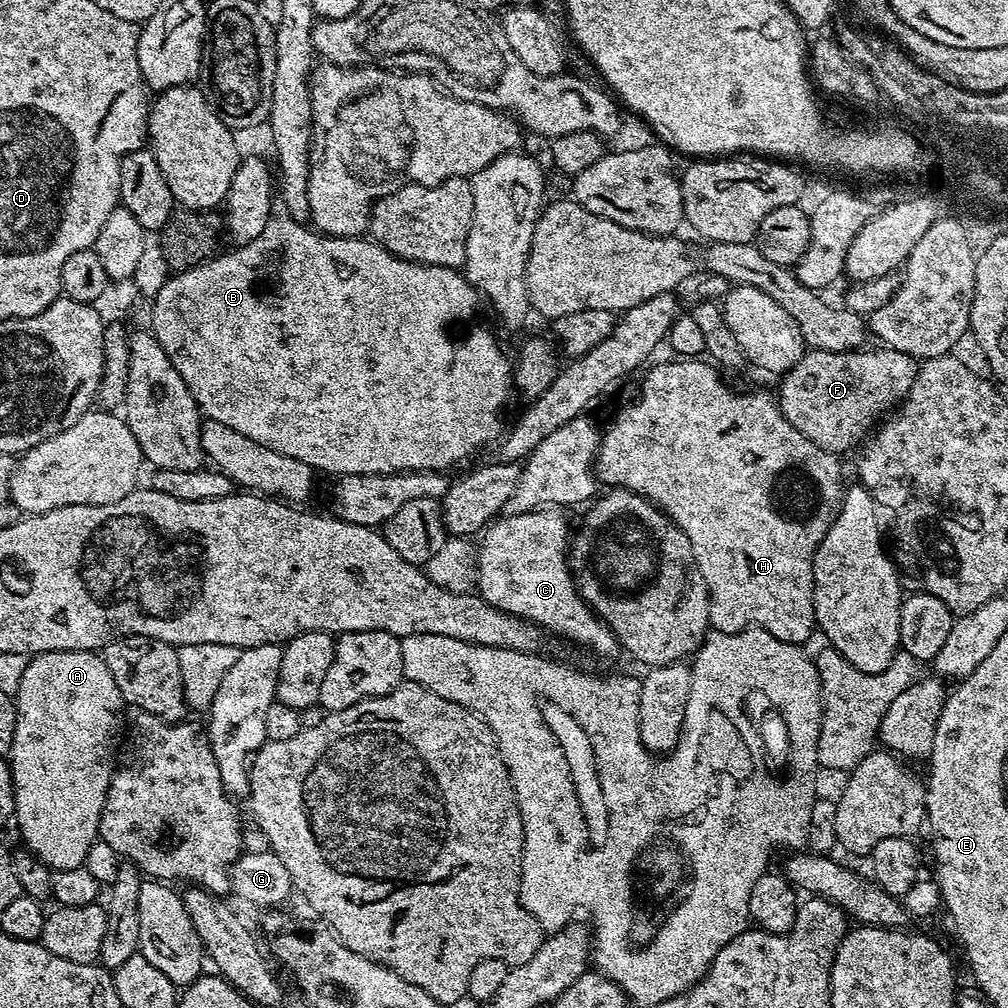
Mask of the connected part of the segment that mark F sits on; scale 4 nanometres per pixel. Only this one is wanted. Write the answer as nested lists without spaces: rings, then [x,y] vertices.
[[[876,346],[873,352],[864,351],[808,350],[789,372],[783,373],[781,380],[784,381],[780,384],[780,392],[778,391],[782,414],[788,419],[790,426],[794,426],[794,430],[802,430],[802,434],[806,434],[806,438],[810,438],[814,446],[822,446],[822,450],[845,454],[856,443],[859,445],[877,427],[881,417],[891,413],[907,398],[909,390],[914,386],[914,378],[920,369],[915,356],[883,346]]]

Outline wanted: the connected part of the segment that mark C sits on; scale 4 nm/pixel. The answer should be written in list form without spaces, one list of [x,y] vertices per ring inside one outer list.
[[[556,506],[535,508],[533,512],[513,511],[484,529],[484,541],[478,544],[478,595],[506,614],[540,625],[545,633],[557,632],[568,640],[588,644],[589,650],[600,656],[612,656],[618,652],[616,635],[580,597],[572,579],[568,567],[570,528],[568,532],[568,520],[560,512]]]

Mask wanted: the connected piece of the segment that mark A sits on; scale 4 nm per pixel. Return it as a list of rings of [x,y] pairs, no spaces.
[[[40,652],[31,657],[26,666],[26,674],[22,674],[22,686],[16,691],[14,699],[16,702],[16,725],[14,726],[14,742],[10,753],[10,763],[14,774],[15,827],[20,827],[20,836],[24,839],[23,847],[32,855],[38,856],[47,868],[70,870],[71,868],[81,867],[90,846],[100,835],[102,806],[106,802],[106,794],[112,781],[114,765],[118,760],[118,749],[122,744],[122,729],[126,724],[126,716],[124,720],[124,711],[126,711],[124,699],[118,690],[118,686],[114,686],[114,674],[110,674],[110,670],[106,670],[103,655],[96,652]]]

